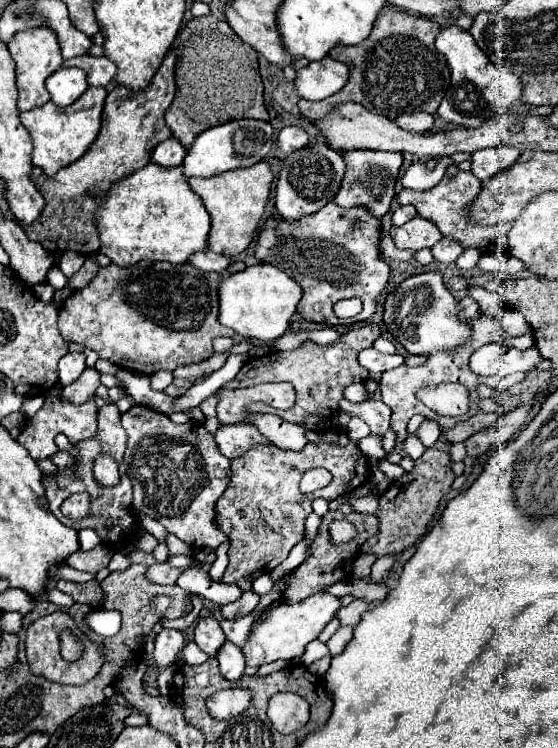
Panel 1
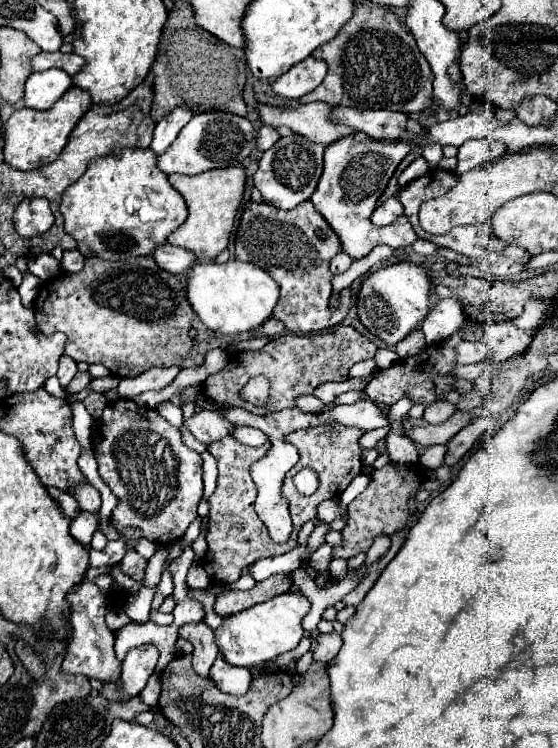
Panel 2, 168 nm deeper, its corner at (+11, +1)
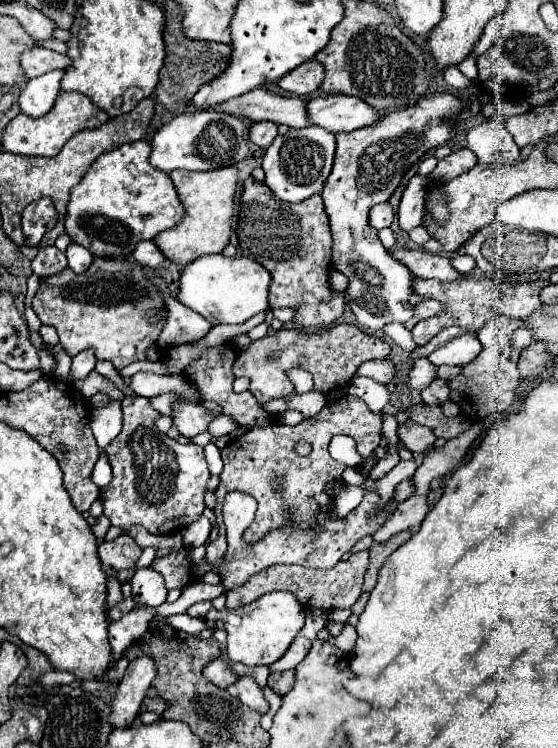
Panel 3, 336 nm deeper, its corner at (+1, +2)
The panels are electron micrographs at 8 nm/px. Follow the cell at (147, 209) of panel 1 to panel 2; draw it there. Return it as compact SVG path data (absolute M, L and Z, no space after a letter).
M124 149L92 161L88 171L64 191L60 211L64 215L66 233L78 241L78 251L84 257L100 257L108 261L152 255L156 247L168 243L172 231L176 231L188 217L182 195L168 183L166 173L158 169L158 155L152 153L152 149Z

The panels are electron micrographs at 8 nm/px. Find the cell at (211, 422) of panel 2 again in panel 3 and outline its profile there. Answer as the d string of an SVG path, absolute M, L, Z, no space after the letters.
M176 400L172 410L172 426L186 438L194 438L208 428L212 422L212 414L200 402Z

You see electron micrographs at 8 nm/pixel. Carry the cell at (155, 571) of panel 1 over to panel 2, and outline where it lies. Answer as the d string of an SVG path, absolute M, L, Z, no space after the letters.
M130 549L126 551L126 557L120 561L122 573L124 573L124 575L128 575L128 577L132 577L132 579L134 579L134 581L138 581L138 583L142 583L142 579L144 579L146 565L148 565L148 561L146 561L140 553L130 551Z

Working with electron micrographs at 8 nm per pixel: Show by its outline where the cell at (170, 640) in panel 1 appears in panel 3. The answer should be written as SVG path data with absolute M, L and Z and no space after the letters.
M140 656L138 660L132 660L128 664L124 678L116 686L116 696L110 702L112 712L108 716L108 722L112 728L132 726L146 696L146 690L154 680L154 672L154 662L146 660L146 656Z

